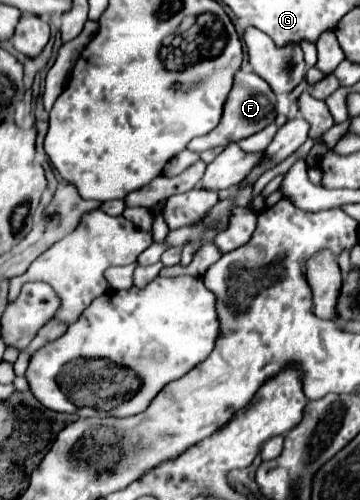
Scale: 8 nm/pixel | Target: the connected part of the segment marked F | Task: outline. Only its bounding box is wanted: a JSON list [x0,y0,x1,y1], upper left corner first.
[188,71,276,153]

